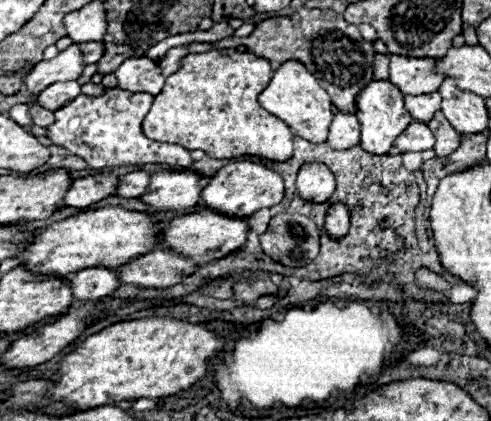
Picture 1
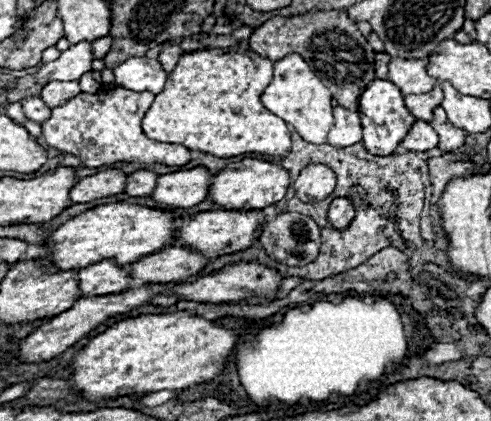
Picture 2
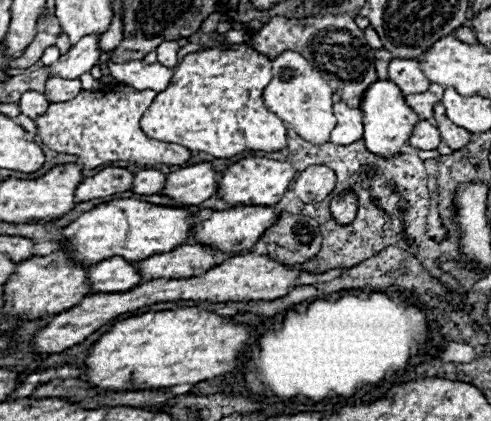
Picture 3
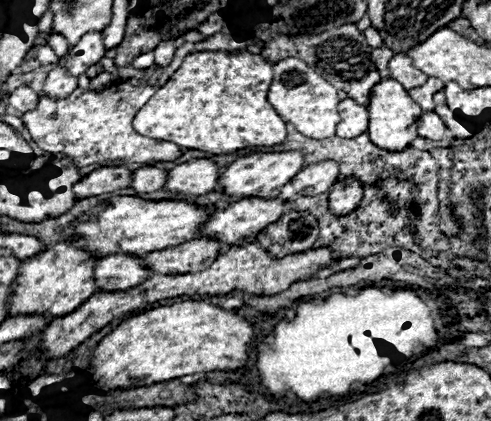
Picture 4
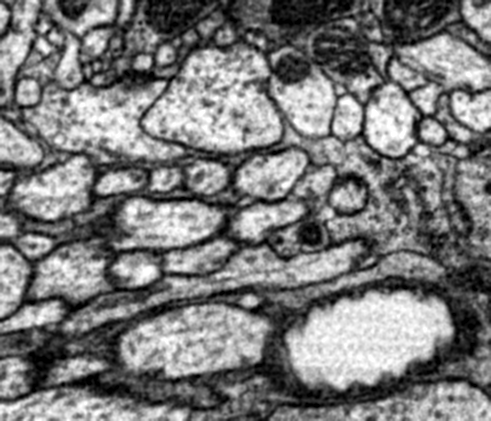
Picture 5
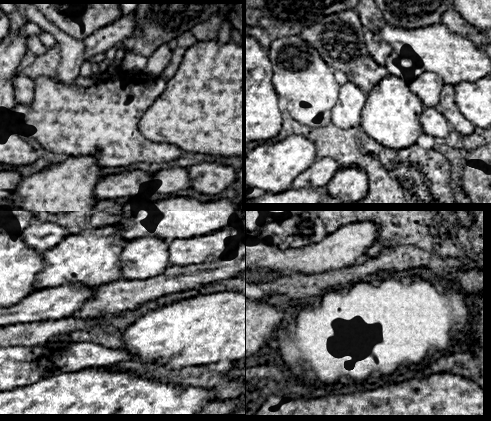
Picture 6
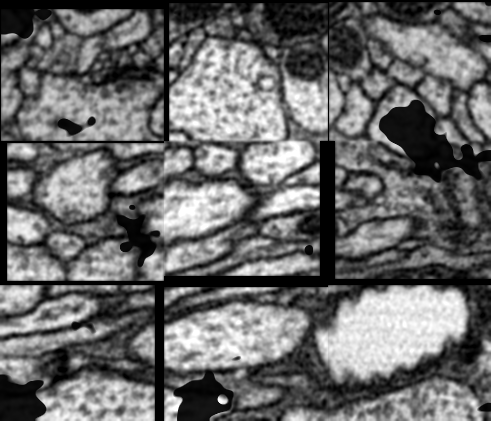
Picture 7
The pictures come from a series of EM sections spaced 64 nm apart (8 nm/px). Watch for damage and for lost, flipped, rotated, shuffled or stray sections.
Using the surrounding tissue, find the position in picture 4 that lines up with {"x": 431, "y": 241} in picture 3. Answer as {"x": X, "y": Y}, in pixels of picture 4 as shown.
{"x": 431, "y": 240}

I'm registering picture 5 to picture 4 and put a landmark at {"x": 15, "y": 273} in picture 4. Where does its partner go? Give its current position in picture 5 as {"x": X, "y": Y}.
{"x": 19, "y": 271}

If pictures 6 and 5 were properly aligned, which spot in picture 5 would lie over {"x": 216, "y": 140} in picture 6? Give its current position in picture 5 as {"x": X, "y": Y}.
{"x": 220, "y": 136}

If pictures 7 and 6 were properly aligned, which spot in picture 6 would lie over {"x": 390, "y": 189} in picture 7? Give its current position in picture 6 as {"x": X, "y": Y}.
{"x": 378, "y": 180}

